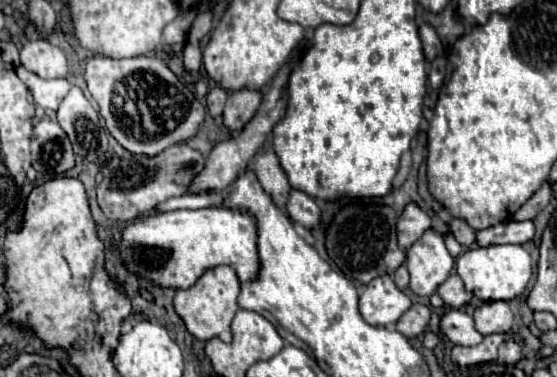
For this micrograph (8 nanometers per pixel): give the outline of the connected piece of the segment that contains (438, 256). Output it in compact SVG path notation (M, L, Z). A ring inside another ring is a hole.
M430 229L406 251L406 267L410 273L410 289L416 295L430 297L450 275L454 259L444 245L444 237Z

